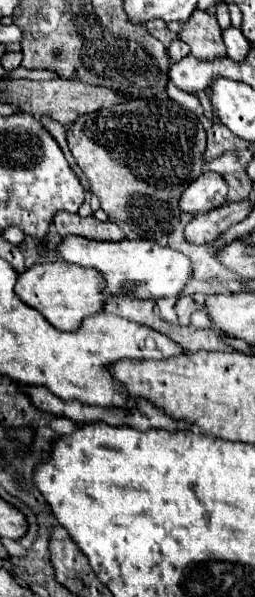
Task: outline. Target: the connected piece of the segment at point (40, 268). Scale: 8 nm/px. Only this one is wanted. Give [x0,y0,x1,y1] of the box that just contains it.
[16,260,106,332]

